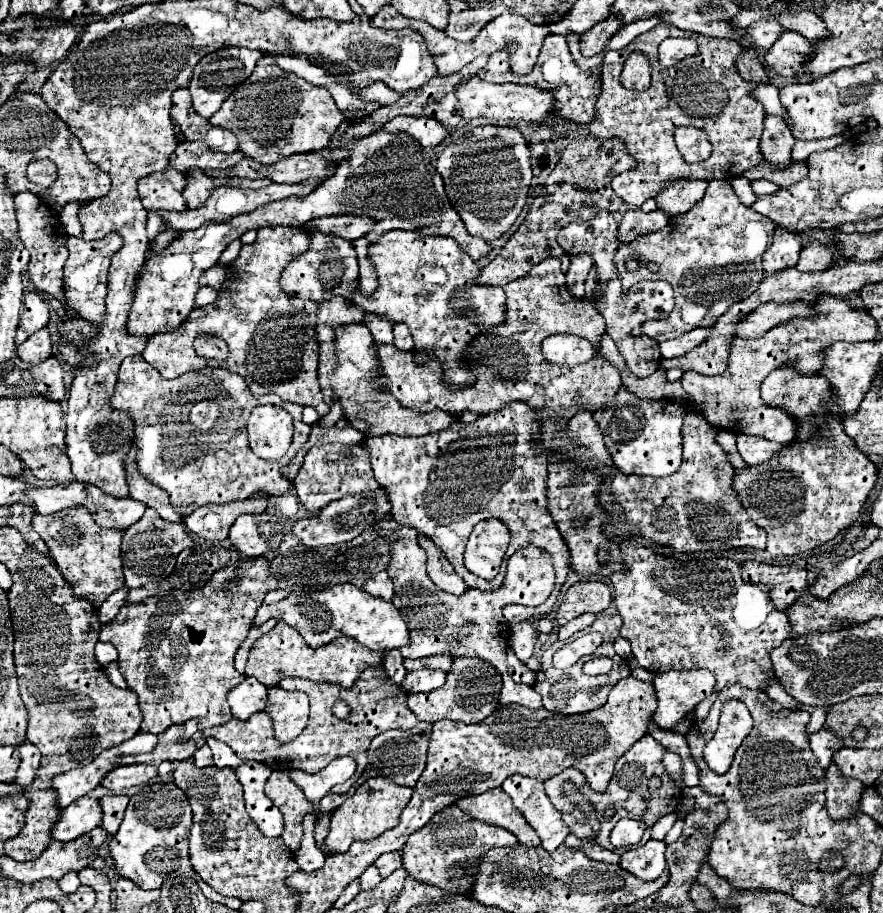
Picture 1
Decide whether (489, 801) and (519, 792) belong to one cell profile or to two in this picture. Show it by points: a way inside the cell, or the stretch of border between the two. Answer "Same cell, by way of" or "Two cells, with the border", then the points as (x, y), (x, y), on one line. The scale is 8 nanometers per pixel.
Two cells, with the border (502, 787), (502, 790), (512, 799), (514, 808), (524, 816), (526, 822), (538, 833), (541, 845)

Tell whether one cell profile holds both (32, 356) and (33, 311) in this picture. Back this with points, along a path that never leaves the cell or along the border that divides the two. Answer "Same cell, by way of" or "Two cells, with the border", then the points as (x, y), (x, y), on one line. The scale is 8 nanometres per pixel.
Two cells, with the border (18, 345), (23, 344), (32, 334), (35, 334), (36, 332), (39, 332), (42, 328), (46, 327)

